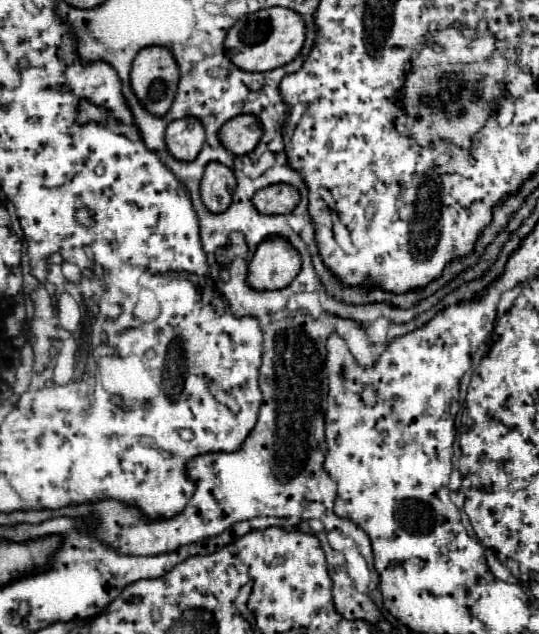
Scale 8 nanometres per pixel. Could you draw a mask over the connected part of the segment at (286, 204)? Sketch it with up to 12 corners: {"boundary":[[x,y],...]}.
{"boundary":[[277,183],[253,197],[265,215],[291,213],[301,195],[295,187]]}

